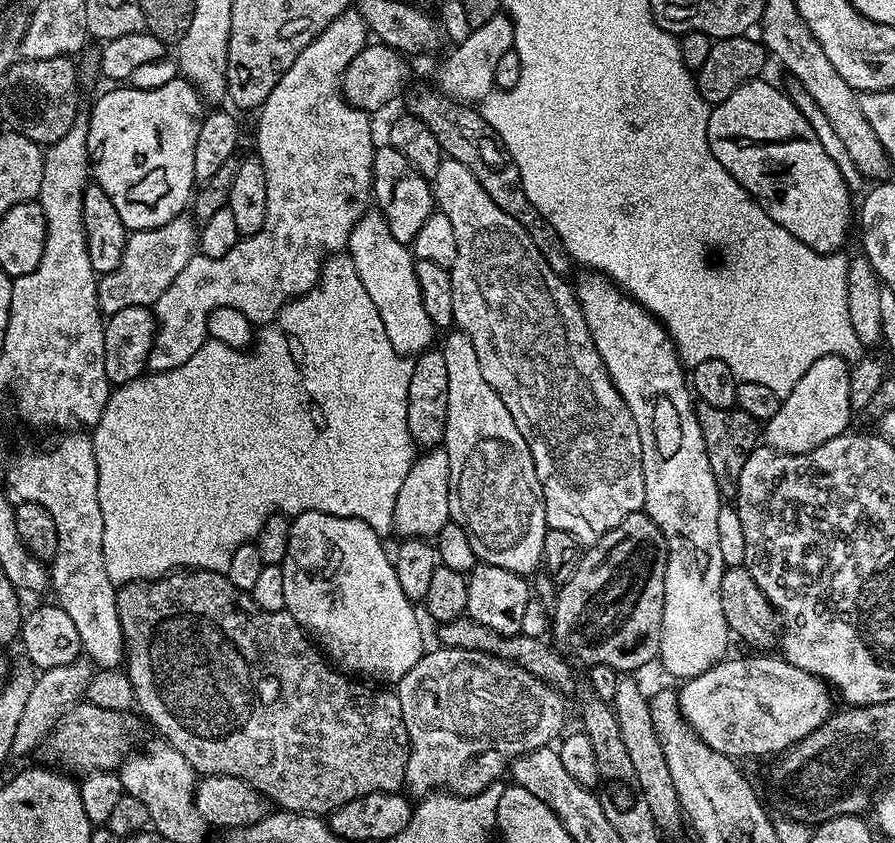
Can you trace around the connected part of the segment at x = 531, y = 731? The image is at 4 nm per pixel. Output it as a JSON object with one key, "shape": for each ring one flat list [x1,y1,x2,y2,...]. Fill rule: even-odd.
{"shape":[[436,646,433,652,430,652,430,650,425,651,419,662,395,685,394,691,400,699,406,730,408,731,408,765,406,766,404,782,407,791,413,797,416,795,416,798,423,798,435,793,437,790,447,790,449,793,457,796,476,796,482,789,489,788,490,785,497,783,501,779,500,775,503,772,505,775,509,771,513,760,539,748,549,747,565,731,563,700,565,697,556,688,546,681,540,680,534,674,527,672,525,668,512,660,504,661,500,657,492,656,490,653,482,653,478,650]]}

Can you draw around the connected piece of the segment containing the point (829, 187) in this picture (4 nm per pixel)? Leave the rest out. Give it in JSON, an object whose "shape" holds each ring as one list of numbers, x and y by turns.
{"shape":[[728,140,708,145,714,158,782,230,815,252,836,254,843,249,848,227,854,224,854,196,823,148,784,148,784,144,780,148,736,148]]}

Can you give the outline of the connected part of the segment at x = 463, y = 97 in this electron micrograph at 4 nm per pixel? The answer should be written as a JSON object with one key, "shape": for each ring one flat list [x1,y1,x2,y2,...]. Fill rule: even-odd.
{"shape":[[499,14,484,26,471,29,469,38,452,48,453,52,444,65,439,65,439,91,457,102,480,102,496,84,498,62,502,62,502,54,513,51,514,26,512,18,507,14]]}

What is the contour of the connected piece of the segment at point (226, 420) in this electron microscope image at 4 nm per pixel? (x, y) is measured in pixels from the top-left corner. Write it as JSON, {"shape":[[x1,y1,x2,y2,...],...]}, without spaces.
{"shape":[[332,254,323,261,318,277,318,286,313,286,307,292,297,295,295,298,288,301,283,308,280,309,274,322,269,322,263,325,262,330,257,331,254,336,254,349,256,348,256,356,244,356,239,348,225,348,222,342,214,339,207,339,204,341,204,347,200,348,195,354,190,357,188,361,191,364,208,364,208,388,204,388,204,384,200,384,200,392,208,392,208,396,192,396,192,402,188,396,184,394,174,394,162,400,155,400,152,404,142,404,142,402,135,402,132,397,125,398,121,404,116,402,109,402,106,410,102,414,102,418,96,423,94,429,94,443,92,449,94,450,94,462,98,468,98,506,102,506,102,558,106,566,106,574,111,578,112,583,119,586,122,584,129,584,135,580,155,580,158,576,167,576,168,573,177,570,203,570,205,572,222,572,227,573,230,566,230,558,234,554,234,550,238,550,238,546,243,544,250,544,255,541,257,529,254,527,254,520,236,520,236,502,228,504,228,475,227,471,222,470,216,463,219,462,219,452,225,452,228,455,228,460,232,464,237,464,238,475,242,478,242,486,239,491,243,492,247,500,253,499,257,502,257,509,264,510,264,508,272,508,268,510,288,510,284,508,294,508,293,510,305,509,320,509,322,512,330,515,345,516,350,519,360,518,362,522,366,522,379,534,386,534,386,532,393,531,393,520,395,518,395,510,393,504,398,501,398,492,402,487,402,482,405,481,410,467,410,457,408,458,408,448,412,441,412,435,406,424,406,402,408,401,408,373,410,371,409,365,402,362,401,357,392,351,390,346,390,338,386,338,384,327,382,326,382,317,378,314,378,310,374,306,374,301,371,300,370,294,366,294,366,286,362,286,362,278,358,278,358,270,354,270,354,262,351,256,347,254]]}

